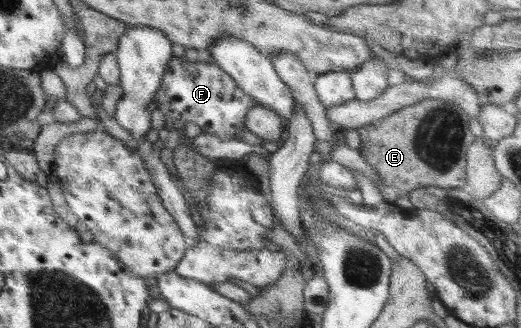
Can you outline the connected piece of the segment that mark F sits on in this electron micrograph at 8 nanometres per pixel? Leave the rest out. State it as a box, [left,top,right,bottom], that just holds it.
[151,55,257,140]

